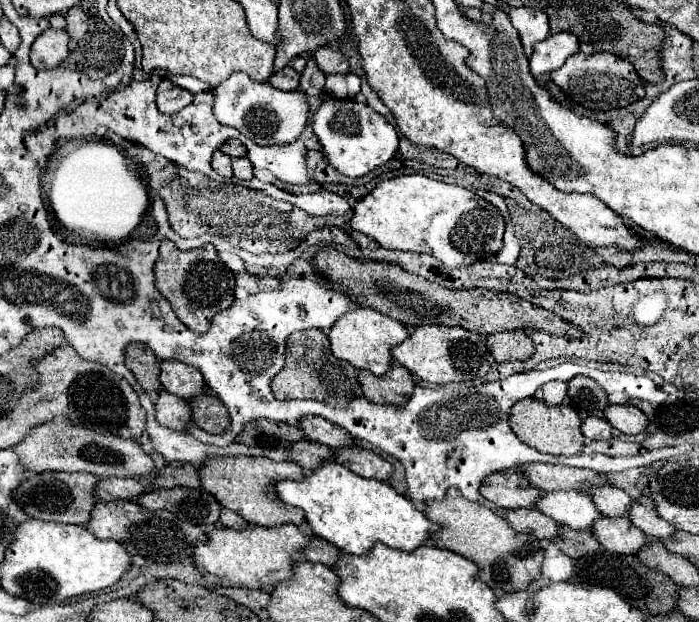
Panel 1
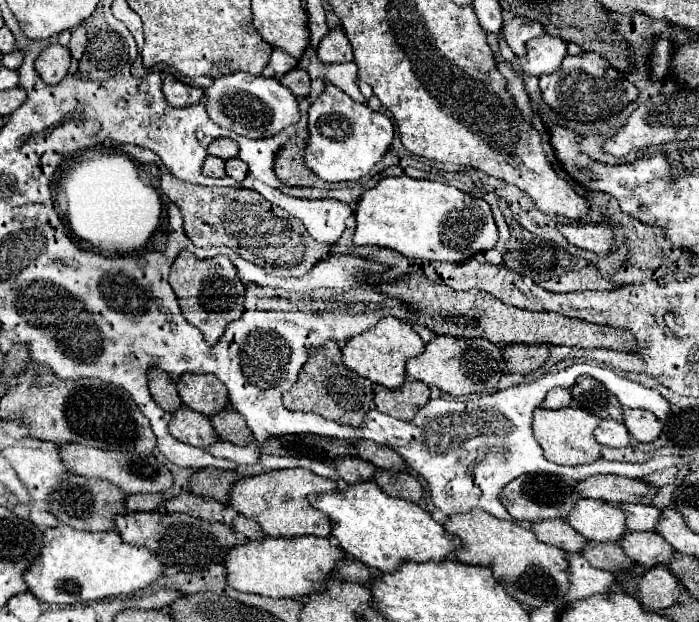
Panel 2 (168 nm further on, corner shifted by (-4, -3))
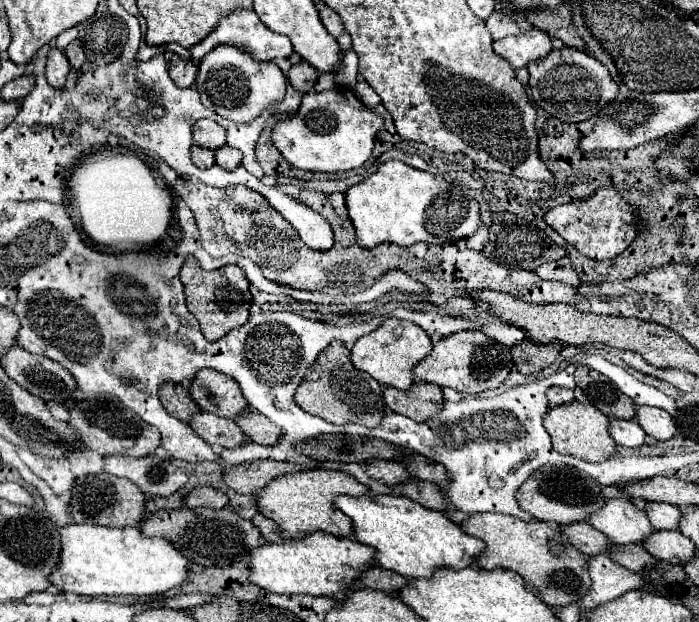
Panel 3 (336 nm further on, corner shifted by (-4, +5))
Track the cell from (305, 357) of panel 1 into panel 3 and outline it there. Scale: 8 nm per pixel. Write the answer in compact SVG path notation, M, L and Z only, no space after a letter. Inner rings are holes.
M332 342L330 348L324 350L324 354L316 360L316 364L312 364L312 370L306 374L304 382L298 386L294 398L302 410L316 414L332 424L354 422L374 428L380 424L386 412L382 386L366 372L354 368L350 360L350 350L342 342Z

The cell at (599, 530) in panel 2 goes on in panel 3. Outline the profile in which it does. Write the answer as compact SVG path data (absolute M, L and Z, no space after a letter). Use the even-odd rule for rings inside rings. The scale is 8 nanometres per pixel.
M626 498L608 500L588 522L604 532L614 544L642 544L654 532L646 512Z

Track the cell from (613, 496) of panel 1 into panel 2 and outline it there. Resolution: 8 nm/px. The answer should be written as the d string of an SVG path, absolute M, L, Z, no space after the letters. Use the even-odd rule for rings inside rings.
M620 504L620 510L626 514L628 530L654 530L660 510L648 504Z

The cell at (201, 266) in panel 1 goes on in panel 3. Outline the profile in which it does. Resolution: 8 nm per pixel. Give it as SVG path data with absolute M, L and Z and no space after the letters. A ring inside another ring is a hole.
M188 258L186 264L180 270L180 280L186 288L186 302L190 312L196 316L200 322L202 334L206 340L216 342L220 340L226 332L242 326L248 322L250 316L250 304L252 304L252 294L248 290L250 282L246 280L242 268L230 264L212 272L206 272L198 266L196 258Z

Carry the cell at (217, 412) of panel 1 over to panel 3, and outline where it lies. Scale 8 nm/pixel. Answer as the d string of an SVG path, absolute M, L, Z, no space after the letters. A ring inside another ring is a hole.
M248 410L244 416L236 418L236 424L244 430L250 442L266 444L266 446L274 446L280 442L280 436L282 436L280 428L276 428L266 416L260 416L258 412Z

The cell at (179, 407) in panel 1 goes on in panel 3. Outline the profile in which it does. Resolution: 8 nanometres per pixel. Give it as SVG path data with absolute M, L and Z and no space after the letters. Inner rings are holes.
M198 412L190 422L190 426L210 446L236 448L246 442L246 434L240 430L240 426L234 420L220 418L210 412Z

